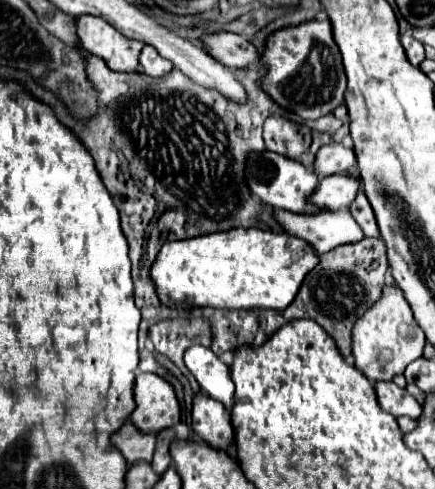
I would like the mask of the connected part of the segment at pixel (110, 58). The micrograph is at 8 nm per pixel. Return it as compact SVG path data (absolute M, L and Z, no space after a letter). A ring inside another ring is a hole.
M78 17L78 37L82 47L104 59L112 71L136 73L138 71L138 53L142 51L142 41L132 41L122 37L112 25L106 25L100 17Z

